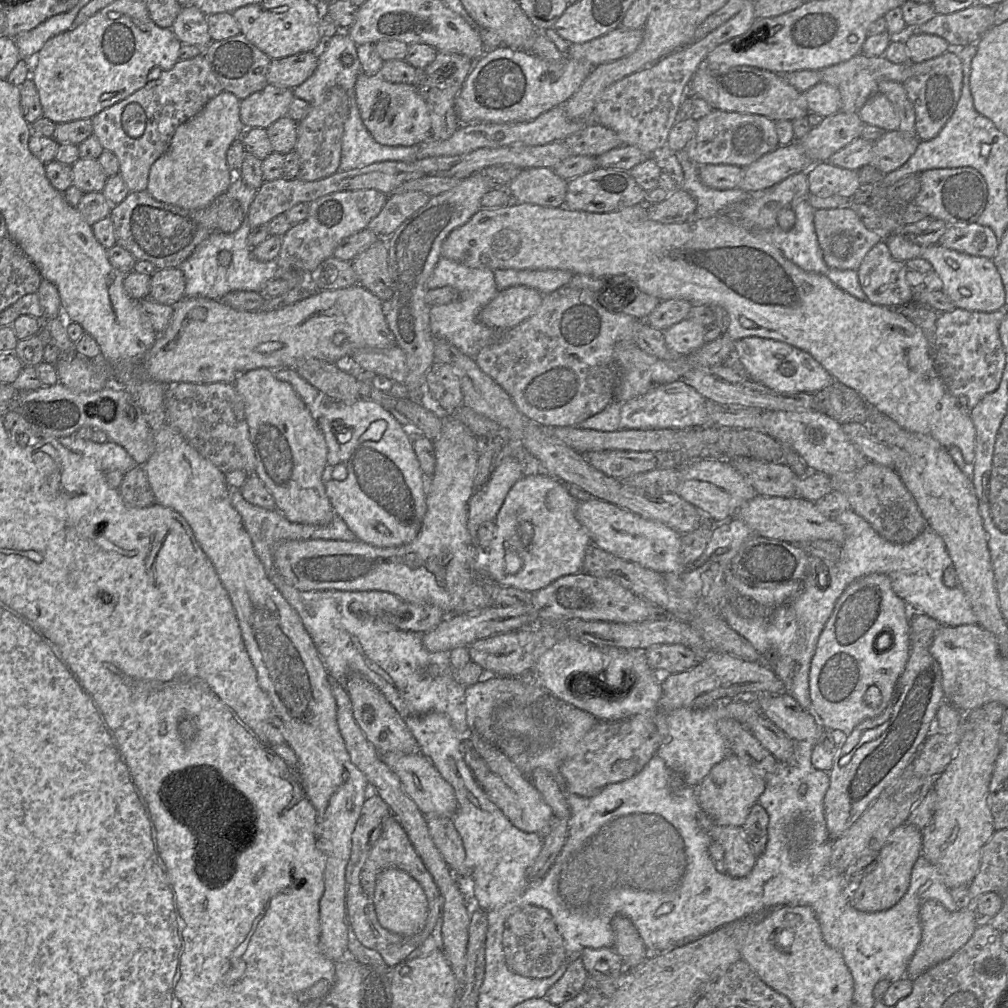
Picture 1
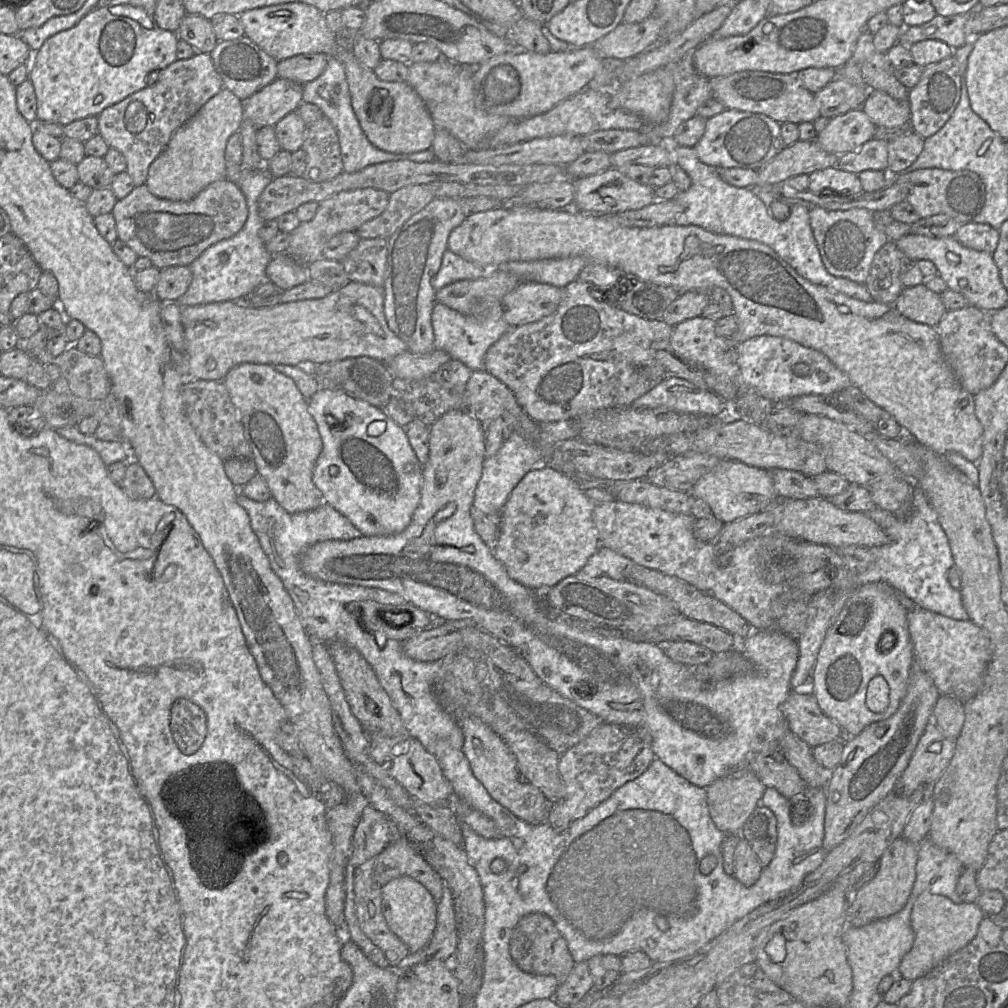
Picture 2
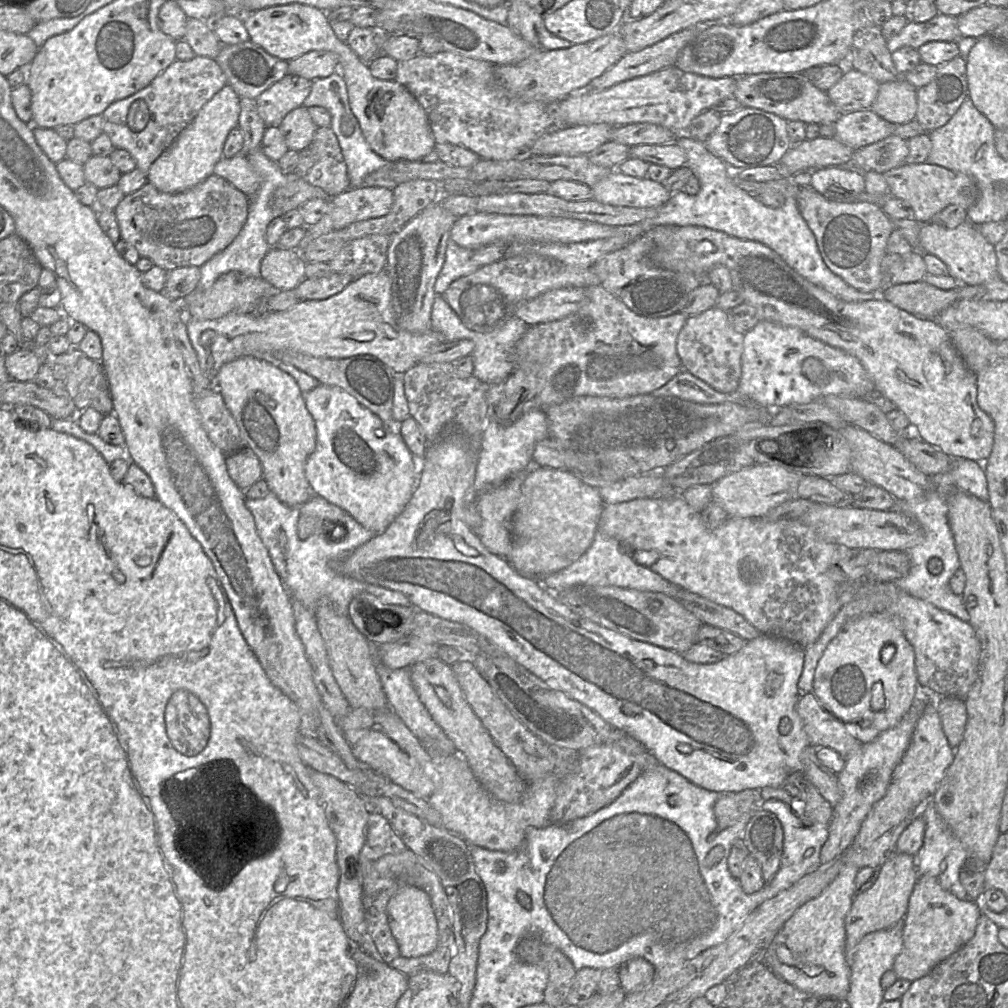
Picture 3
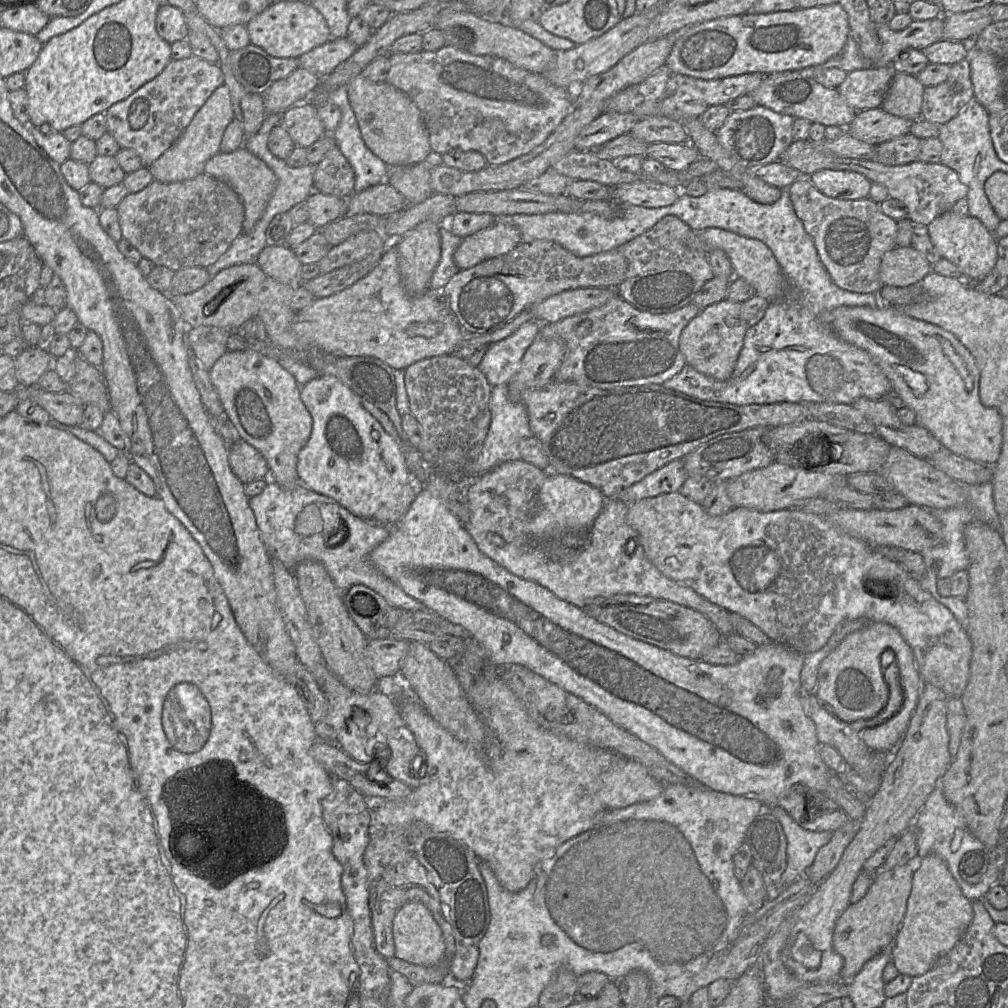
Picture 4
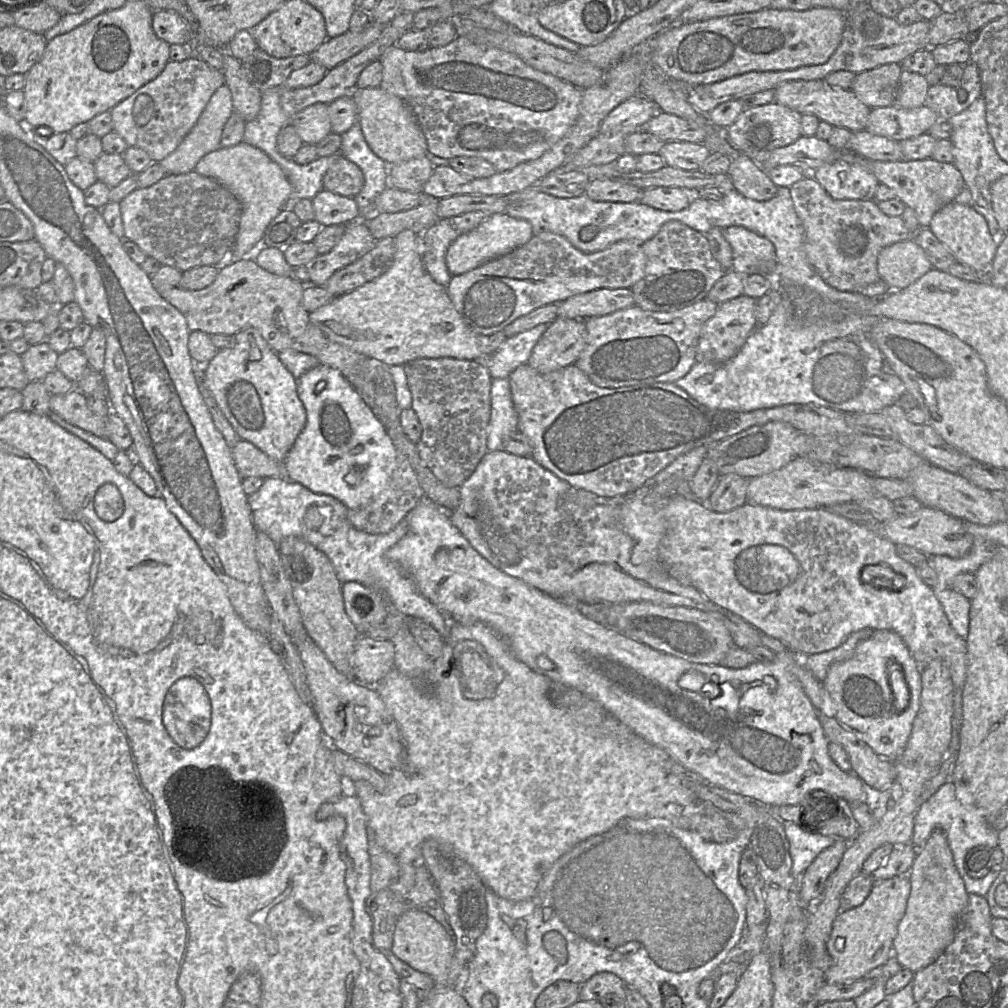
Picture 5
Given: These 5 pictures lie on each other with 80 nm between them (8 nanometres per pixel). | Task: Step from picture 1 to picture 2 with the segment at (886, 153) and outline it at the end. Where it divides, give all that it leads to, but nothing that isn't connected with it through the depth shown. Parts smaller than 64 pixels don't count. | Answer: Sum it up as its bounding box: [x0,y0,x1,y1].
[888,131,925,175]

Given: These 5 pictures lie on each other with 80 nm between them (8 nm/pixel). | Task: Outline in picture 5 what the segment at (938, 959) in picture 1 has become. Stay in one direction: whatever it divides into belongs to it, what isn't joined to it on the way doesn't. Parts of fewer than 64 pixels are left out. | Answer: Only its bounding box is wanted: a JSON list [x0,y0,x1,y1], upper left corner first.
[893,829,968,973]

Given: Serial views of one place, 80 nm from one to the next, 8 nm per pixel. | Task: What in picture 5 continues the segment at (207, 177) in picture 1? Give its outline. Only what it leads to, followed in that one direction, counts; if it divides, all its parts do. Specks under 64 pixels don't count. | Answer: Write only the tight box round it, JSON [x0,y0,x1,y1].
[159,84,233,175]

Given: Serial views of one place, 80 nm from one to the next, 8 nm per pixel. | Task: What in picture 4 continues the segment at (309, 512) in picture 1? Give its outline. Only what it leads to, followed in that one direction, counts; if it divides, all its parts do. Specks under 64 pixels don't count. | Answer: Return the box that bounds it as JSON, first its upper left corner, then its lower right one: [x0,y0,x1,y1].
[209,349,313,489]

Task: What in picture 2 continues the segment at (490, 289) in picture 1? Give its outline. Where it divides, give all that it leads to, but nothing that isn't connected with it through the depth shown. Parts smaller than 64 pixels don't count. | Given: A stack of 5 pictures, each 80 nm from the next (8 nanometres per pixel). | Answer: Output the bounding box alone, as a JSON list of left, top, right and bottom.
[432,250,511,371]

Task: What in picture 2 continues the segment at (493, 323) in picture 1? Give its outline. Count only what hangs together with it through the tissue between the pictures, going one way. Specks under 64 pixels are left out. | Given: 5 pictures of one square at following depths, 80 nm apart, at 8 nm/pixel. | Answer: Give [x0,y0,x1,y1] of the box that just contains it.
[502,282,564,327]

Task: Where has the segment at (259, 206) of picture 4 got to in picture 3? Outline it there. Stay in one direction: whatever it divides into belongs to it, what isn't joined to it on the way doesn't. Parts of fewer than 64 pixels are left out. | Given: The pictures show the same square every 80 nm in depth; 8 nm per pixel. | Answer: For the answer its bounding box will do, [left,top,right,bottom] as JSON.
[213,153,260,207]

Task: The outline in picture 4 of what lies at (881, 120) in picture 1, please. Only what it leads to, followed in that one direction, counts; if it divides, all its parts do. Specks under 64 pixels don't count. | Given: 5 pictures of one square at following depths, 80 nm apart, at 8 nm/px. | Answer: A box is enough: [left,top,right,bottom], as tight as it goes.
[880,73,924,120]

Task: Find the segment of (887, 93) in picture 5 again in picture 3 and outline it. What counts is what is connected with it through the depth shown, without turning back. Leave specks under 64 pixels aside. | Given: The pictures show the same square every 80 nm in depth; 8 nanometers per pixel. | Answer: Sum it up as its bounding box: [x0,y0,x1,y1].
[826,68,880,113]

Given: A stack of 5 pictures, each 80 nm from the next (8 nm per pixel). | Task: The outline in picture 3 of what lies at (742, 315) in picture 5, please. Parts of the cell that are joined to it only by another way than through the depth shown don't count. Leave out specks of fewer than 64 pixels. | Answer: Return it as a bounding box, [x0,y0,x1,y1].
[676,306,744,392]

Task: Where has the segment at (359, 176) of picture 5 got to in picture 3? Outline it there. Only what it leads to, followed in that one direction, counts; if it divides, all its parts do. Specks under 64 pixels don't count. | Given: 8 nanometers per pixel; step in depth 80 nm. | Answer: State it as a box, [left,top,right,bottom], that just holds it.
[303,126,351,198]

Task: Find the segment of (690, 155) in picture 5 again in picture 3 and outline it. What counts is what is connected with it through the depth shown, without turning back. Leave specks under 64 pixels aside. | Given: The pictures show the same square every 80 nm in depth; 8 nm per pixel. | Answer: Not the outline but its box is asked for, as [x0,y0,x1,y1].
[630,143,686,170]

